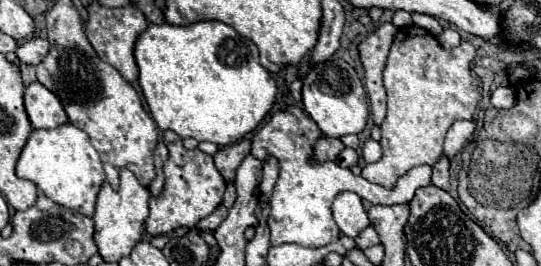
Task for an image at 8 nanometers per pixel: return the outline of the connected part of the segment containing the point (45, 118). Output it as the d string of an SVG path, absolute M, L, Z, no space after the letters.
M32 82L24 92L24 106L34 128L56 128L68 122L62 102L40 82Z

